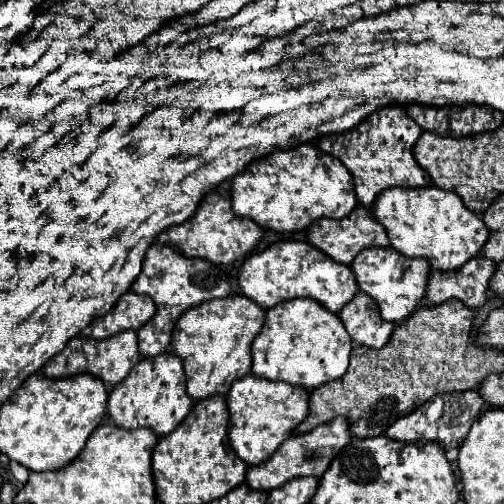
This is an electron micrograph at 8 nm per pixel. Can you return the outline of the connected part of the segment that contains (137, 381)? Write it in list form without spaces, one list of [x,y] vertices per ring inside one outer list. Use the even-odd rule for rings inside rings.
[[[164,352],[154,358],[142,358],[132,372],[114,386],[108,396],[108,414],[116,426],[136,430],[150,428],[156,436],[166,436],[188,416],[194,400],[186,394],[186,378],[182,360],[170,352]]]

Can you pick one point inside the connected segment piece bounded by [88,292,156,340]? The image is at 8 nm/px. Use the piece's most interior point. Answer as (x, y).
(132, 311)

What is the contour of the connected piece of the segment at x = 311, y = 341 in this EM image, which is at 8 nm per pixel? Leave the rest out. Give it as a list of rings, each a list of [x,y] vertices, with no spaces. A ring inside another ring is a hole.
[[[294,298],[266,310],[266,322],[252,342],[252,374],[266,380],[282,380],[306,390],[344,376],[352,340],[336,314],[316,300]]]

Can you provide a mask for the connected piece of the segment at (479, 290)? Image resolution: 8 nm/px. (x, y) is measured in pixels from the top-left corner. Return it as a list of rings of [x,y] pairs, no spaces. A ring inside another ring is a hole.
[[[480,256],[468,260],[452,272],[432,270],[426,298],[432,304],[442,304],[450,298],[456,298],[462,300],[462,304],[466,304],[468,308],[478,308],[486,302],[488,280],[494,274],[492,270],[496,270],[496,264]]]

